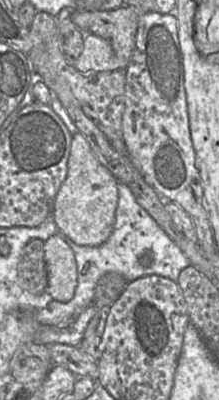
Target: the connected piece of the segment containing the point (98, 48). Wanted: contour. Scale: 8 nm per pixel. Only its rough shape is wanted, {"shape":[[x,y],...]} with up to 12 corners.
{"shape":[[85,34],[82,74],[120,70],[111,44]]}

